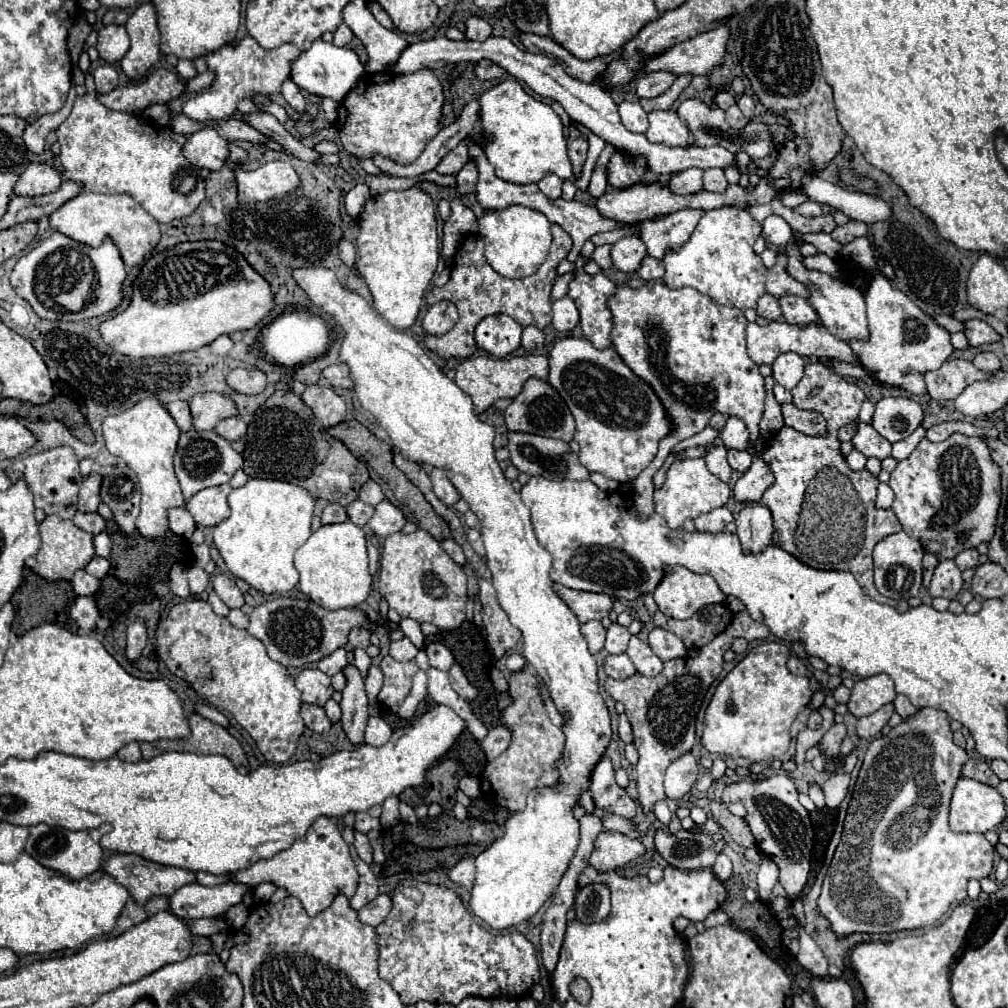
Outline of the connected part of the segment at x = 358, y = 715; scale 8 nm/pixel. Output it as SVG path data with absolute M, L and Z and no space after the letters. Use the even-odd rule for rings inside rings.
M345 666L343 672L347 676L347 686L343 690L343 700L339 702L341 710L343 710L341 726L343 726L349 742L359 746L359 744L363 744L363 734L367 728L367 720L369 720L365 684L355 666Z

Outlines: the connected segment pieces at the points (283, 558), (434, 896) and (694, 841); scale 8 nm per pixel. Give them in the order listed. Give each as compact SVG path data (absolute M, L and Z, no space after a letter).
M249 480L229 494L231 516L215 526L213 542L221 552L229 572L245 580L263 594L283 594L299 584L293 566L295 550L311 536L313 518L311 494L295 484L281 480Z
M403 880L393 892L391 892L391 900L393 900L393 908L389 912L389 916L375 928L377 930L377 946L379 946L379 976L383 980L387 980L391 984L391 988L401 996L403 1004L417 1004L419 1000L427 1000L433 1004L451 1004L457 1006L463 998L467 996L477 996L477 998L507 998L507 1000L521 1000L527 998L531 994L531 988L535 984L539 984L539 962L537 962L537 950L535 946L521 934L521 932L511 932L511 934L499 934L499 932L491 932L483 926L479 926L473 916L469 914L469 910L463 906L463 900L459 894L455 894L453 890L445 888L445 886L435 886L435 884L425 884L419 880Z
M681 830L681 832L655 832L655 848L661 858L679 870L699 870L711 868L715 864L713 838L697 832L697 830Z

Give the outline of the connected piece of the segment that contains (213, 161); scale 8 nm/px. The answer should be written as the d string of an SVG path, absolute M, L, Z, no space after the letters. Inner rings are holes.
M207 126L187 140L183 154L191 164L199 168L221 170L229 158L229 144L213 128Z

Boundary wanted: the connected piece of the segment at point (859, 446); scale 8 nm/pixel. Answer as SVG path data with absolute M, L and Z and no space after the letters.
M857 422L857 432L851 438L855 450L859 450L863 456L875 456L879 460L887 458L891 454L891 444L875 432L875 428L871 424L865 422Z

